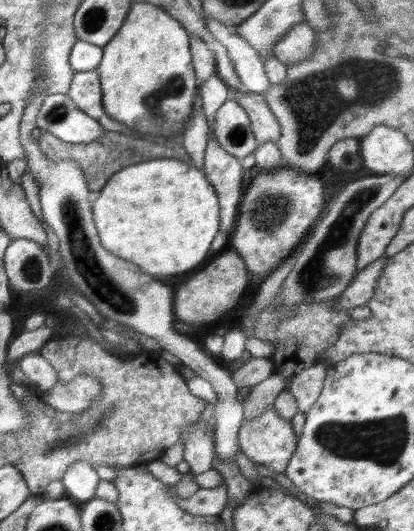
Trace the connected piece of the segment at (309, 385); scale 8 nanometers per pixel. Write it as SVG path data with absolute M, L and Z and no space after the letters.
M318 363L318 365L312 365L312 367L304 369L292 379L289 390L296 397L297 412L307 411L316 402L322 390L328 368L329 364Z

